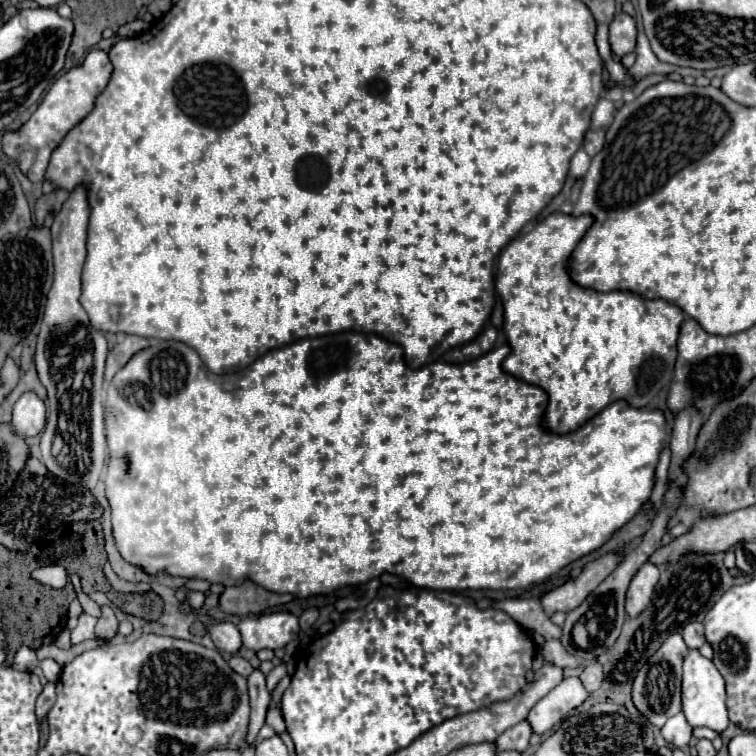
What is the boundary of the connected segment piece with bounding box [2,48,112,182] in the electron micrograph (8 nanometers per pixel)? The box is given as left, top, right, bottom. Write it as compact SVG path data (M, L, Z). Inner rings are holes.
M94 48L86 54L86 62L82 66L76 66L72 70L68 70L64 76L60 76L50 92L46 94L46 98L42 100L42 104L38 106L38 110L32 114L32 118L22 126L20 132L12 132L12 134L4 134L2 136L2 146L6 156L10 156L14 162L20 164L20 170L32 180L38 182L44 178L44 172L48 168L50 162L50 154L54 152L54 148L60 144L60 140L78 124L82 122L94 108L96 96L106 88L108 80L112 74L112 64L106 52Z

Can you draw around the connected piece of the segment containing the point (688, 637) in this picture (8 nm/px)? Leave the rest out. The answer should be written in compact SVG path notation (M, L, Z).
M692 622L684 628L682 632L684 636L684 642L688 648L700 648L706 640L704 640L704 626L700 622Z

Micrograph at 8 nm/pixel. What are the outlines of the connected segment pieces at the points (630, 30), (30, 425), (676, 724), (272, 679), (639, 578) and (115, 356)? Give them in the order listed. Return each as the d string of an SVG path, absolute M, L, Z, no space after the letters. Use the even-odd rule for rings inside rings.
M618 12L610 24L610 46L616 56L634 52L636 46L636 22L626 12Z
M24 392L14 404L14 414L12 414L14 430L20 436L30 438L40 434L44 430L44 424L46 424L44 400L38 398L36 392Z
M678 712L676 716L672 716L672 718L664 724L662 736L664 736L664 740L666 740L672 748L684 748L684 746L688 746L690 738L692 738L692 726L688 724L684 712Z
M280 662L280 664L266 676L266 682L268 682L268 690L270 690L270 692L274 690L274 686L278 684L278 680L280 680L284 674L286 674L286 664Z
M648 562L636 572L634 580L630 582L630 590L626 594L628 616L638 616L648 606L656 584L658 584L658 566Z
M126 334L116 346L114 350L108 354L108 360L106 360L106 372L104 372L104 380L110 382L112 376L124 368L124 364L140 350L148 348L148 340L142 338L142 336L134 336L134 334Z

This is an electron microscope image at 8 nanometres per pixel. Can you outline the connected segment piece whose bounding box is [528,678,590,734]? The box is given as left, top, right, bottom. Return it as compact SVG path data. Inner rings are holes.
M564 678L556 688L552 688L528 714L528 722L536 734L546 734L554 728L570 710L578 708L586 698L588 690L578 678Z

